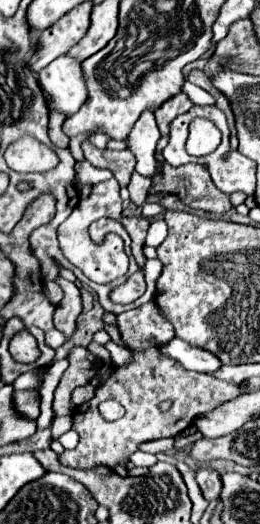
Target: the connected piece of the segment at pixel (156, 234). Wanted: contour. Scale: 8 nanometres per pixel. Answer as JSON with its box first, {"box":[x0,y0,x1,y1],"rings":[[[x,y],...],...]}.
{"box":[145,220,167,248],"rings":[[[153,220],[149,226],[149,234],[147,234],[145,244],[157,248],[165,238],[167,238],[167,224],[163,220]]]}

